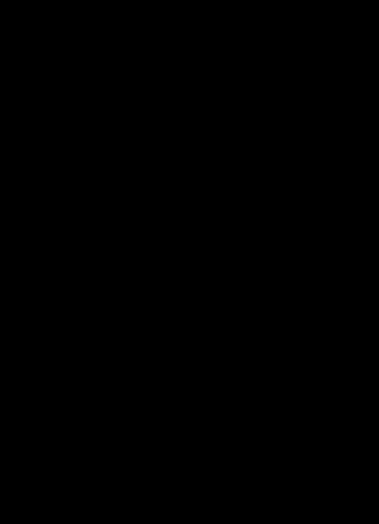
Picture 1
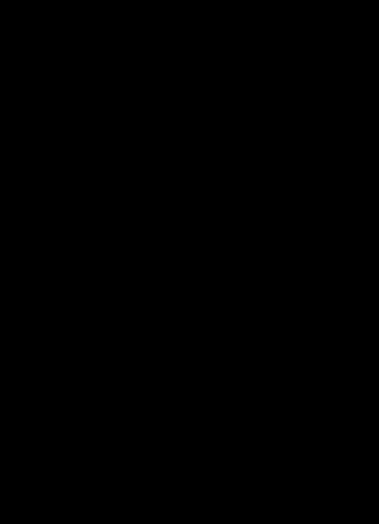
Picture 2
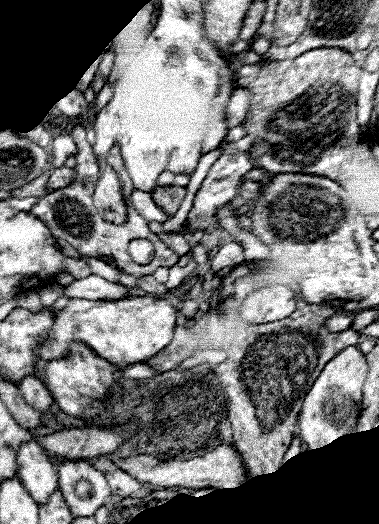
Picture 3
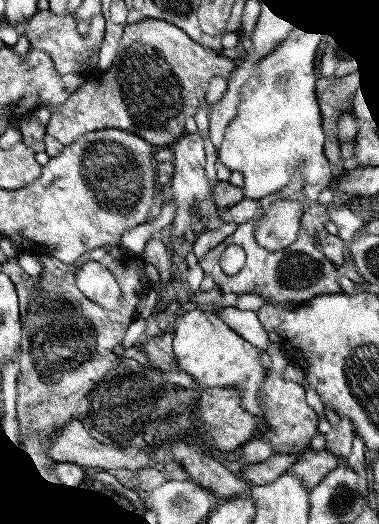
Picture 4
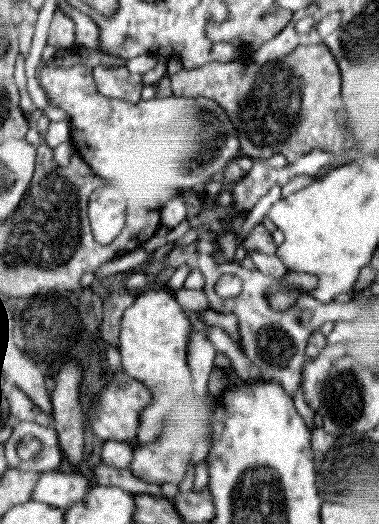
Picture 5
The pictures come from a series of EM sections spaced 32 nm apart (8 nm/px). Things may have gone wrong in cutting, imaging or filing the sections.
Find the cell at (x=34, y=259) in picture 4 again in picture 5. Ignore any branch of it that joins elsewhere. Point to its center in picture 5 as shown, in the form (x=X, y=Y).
(x=63, y=152)

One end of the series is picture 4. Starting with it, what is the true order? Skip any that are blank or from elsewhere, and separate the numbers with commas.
4, 3, 5

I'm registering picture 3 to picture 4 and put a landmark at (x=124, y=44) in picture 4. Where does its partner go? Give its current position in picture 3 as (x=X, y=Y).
(x=353, y=90)

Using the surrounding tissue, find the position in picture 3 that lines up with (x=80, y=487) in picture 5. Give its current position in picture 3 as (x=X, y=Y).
(x=26, y=445)

